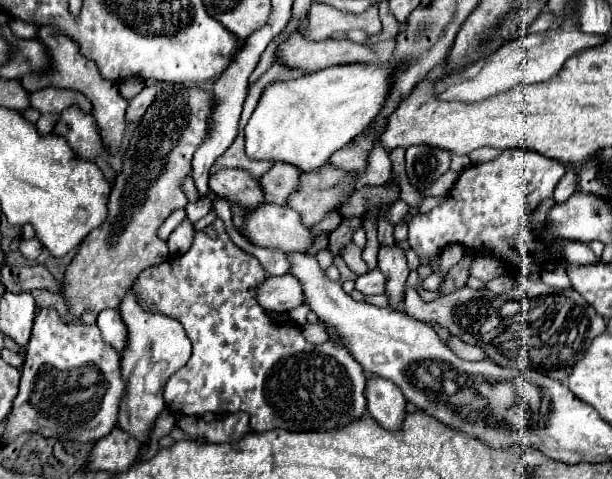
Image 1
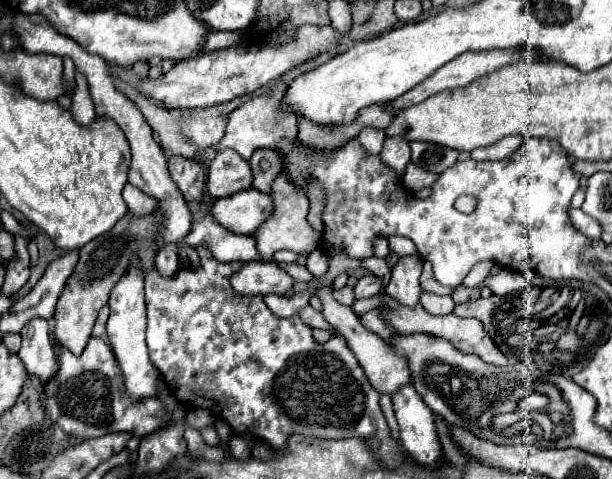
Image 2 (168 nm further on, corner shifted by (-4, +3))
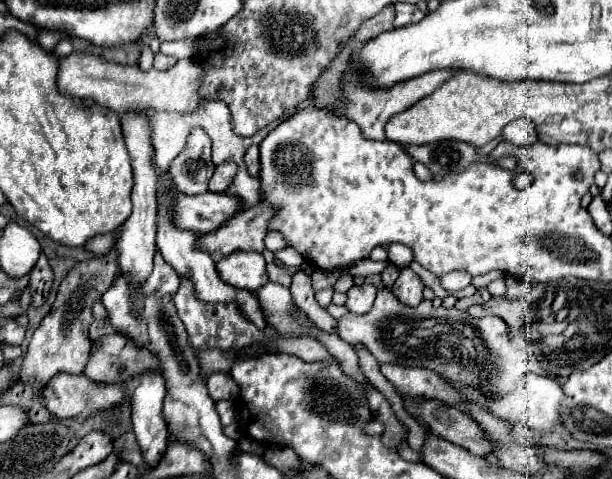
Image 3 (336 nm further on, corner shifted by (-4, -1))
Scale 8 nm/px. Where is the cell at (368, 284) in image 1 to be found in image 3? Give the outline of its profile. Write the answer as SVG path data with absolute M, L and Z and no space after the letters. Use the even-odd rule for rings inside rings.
M354 285L350 291L348 291L348 301L346 301L346 307L348 311L356 313L356 315L364 315L370 311L372 303L374 303L374 297L376 297L376 287L374 285Z

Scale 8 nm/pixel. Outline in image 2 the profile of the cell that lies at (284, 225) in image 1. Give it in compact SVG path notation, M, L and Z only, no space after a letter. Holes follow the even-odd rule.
M248 189L232 197L216 199L216 209L212 209L212 215L234 233L254 235L272 217L272 211L274 201L270 195L260 193L258 189Z

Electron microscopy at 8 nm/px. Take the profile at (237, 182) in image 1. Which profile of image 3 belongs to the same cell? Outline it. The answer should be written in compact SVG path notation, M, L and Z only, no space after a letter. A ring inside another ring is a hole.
M226 161L226 163L218 165L216 171L214 171L214 175L212 175L212 179L210 179L210 191L224 193L232 185L234 175L236 175L234 161Z

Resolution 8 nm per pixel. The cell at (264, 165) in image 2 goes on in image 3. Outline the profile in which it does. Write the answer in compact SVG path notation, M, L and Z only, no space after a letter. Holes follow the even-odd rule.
M250 145L244 153L244 163L248 167L248 173L252 177L258 177L258 171L260 171L260 159L258 159L258 145Z

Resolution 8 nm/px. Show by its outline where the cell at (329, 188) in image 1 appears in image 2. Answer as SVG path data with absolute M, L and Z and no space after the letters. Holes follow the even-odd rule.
M280 173L280 177L276 177L276 181L272 183L272 197L276 205L276 209L272 211L272 221L268 221L268 225L264 225L264 229L260 229L260 233L254 235L258 253L264 259L268 259L272 257L272 253L280 249L290 249L302 255L318 248L322 242L322 233L314 230L306 221L306 215L308 215L306 193L300 187L296 187L286 173Z

